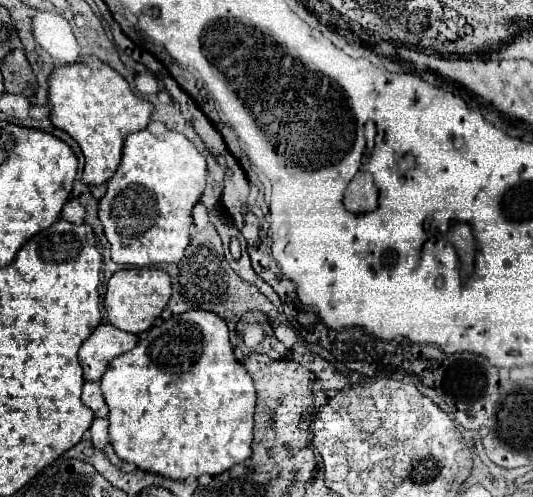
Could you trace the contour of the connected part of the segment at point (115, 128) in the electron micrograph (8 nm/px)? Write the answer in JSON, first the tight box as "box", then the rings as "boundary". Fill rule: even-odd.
{"box":[48,56,154,184],"boundary":[[[80,56],[72,66],[54,68],[48,78],[48,100],[52,104],[52,124],[68,132],[84,152],[84,184],[104,184],[116,172],[124,136],[144,130],[154,110],[150,102],[132,94],[128,82],[114,68],[96,56]]]}

